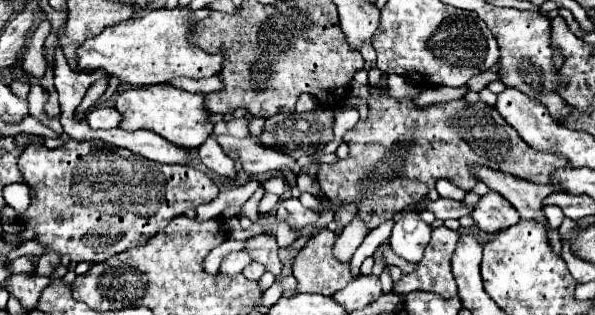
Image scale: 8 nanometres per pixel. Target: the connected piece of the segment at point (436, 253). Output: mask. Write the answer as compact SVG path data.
M446 226L432 228L432 238L424 250L424 258L416 264L414 272L402 274L402 278L394 282L392 292L406 296L414 290L428 290L440 298L454 298L456 280L450 272L450 256L456 248L456 238L458 232L448 230Z

